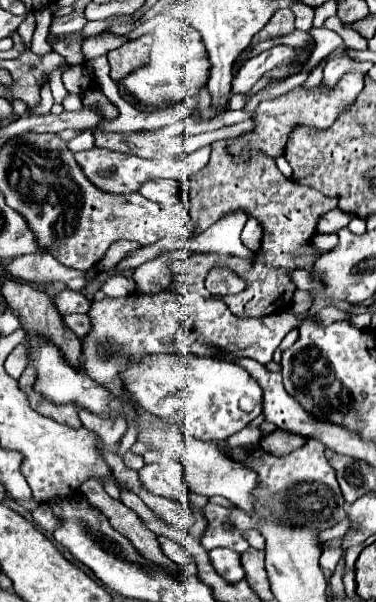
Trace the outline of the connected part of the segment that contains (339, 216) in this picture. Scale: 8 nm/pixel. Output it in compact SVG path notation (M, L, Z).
M339 208L329 210L327 214L321 216L321 220L319 220L319 224L317 224L317 230L319 230L321 234L333 234L333 232L337 232L339 228L347 226L349 218L353 218L353 214L347 214L347 212L343 212L343 210L339 210Z

